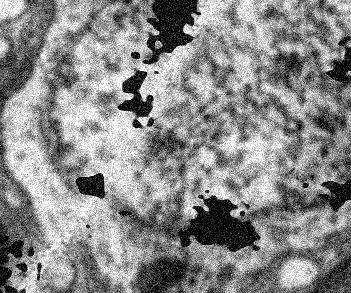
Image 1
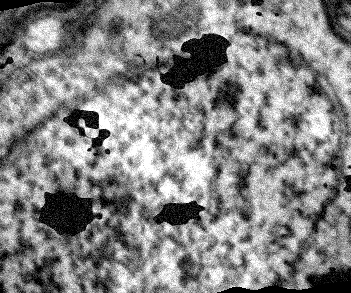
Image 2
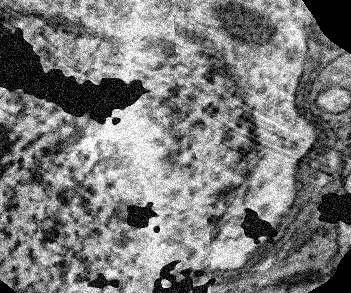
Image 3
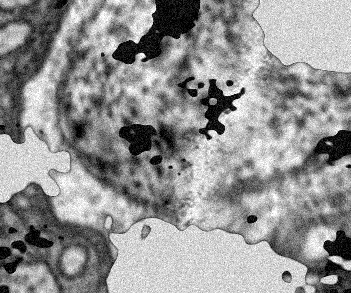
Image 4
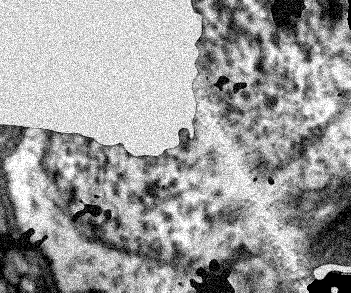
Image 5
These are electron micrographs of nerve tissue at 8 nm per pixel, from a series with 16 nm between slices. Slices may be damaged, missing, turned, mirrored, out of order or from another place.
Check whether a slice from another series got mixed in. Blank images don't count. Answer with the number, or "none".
none

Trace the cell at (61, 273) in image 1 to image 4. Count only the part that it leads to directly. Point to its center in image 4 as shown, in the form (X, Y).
(73, 261)

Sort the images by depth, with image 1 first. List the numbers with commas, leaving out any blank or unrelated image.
1, 2, 4, 5, 3

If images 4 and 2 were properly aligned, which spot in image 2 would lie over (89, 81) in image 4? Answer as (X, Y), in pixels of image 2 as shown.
(312, 140)

